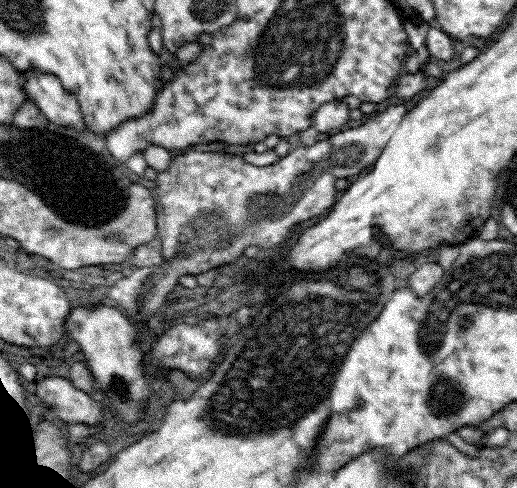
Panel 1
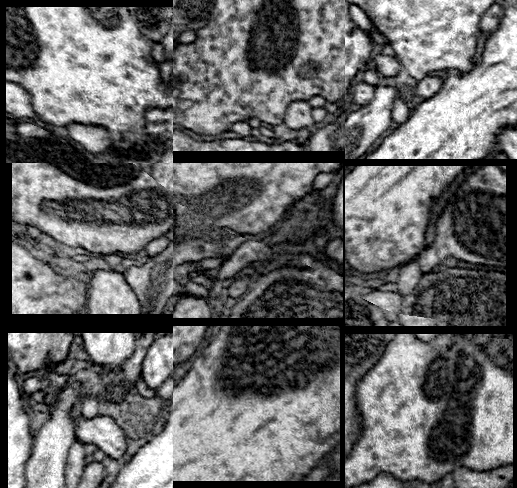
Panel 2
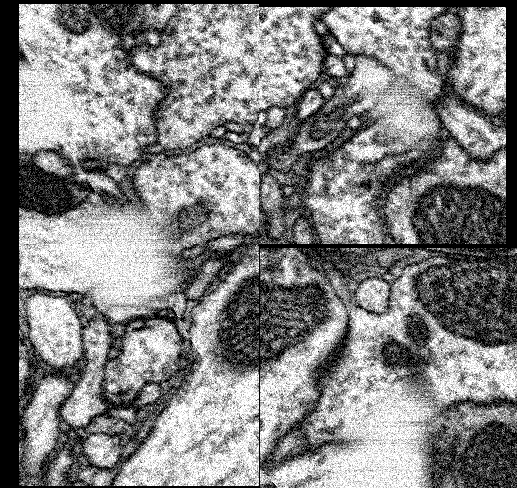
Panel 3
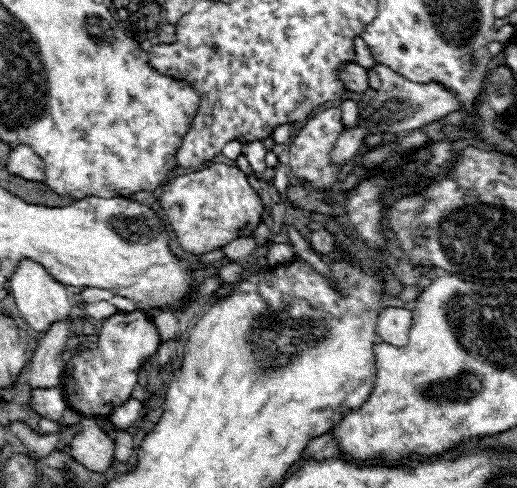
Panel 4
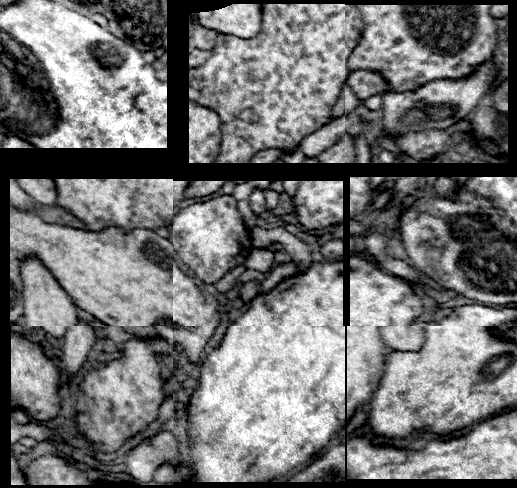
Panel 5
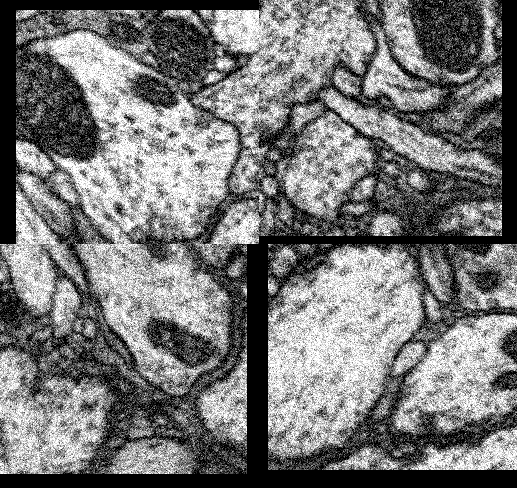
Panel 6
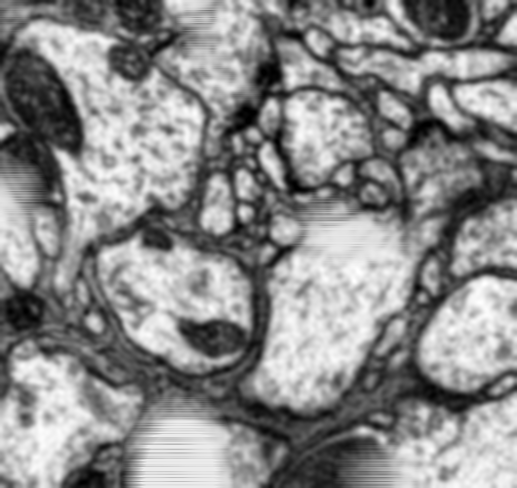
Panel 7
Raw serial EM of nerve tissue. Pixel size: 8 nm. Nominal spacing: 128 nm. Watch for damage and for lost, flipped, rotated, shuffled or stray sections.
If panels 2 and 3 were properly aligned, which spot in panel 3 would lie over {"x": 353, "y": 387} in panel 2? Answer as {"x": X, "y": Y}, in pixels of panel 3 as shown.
{"x": 300, "y": 369}

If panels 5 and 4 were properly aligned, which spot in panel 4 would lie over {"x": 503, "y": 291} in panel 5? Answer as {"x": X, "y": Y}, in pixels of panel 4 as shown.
{"x": 481, "y": 262}

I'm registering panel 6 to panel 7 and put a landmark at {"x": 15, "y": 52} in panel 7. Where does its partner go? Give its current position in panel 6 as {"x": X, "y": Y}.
{"x": 45, "y": 74}

